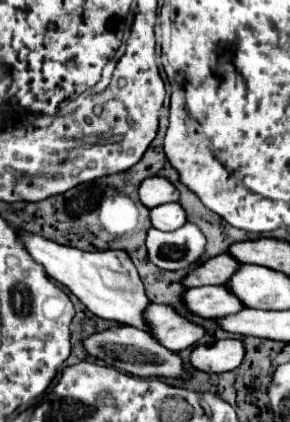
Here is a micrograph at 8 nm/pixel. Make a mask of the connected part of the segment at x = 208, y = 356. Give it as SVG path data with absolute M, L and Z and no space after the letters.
M216 340L212 344L198 346L190 356L190 366L204 372L228 372L240 366L246 354L244 340Z

